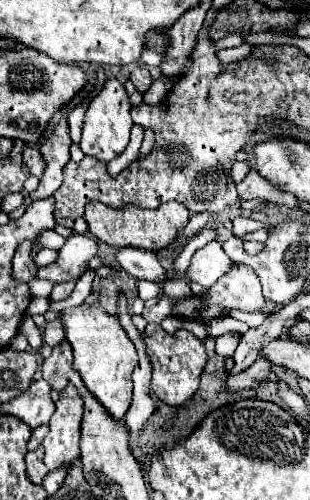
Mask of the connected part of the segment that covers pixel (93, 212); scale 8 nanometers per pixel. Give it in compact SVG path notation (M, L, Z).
M92 201L86 205L84 219L88 223L88 231L106 245L112 245L118 249L120 247L140 247L148 251L162 251L188 225L190 213L182 203L176 203L176 201L166 201L158 209L140 209L132 203L128 203L126 207L114 209L100 201Z

